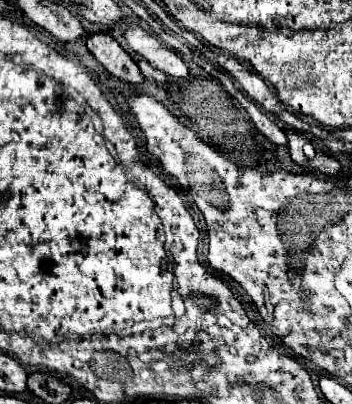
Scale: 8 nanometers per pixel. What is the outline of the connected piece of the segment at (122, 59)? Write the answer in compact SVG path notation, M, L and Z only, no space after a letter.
M91 33L85 39L87 49L95 55L95 59L115 77L125 83L141 83L141 71L131 59L131 55L107 33Z

